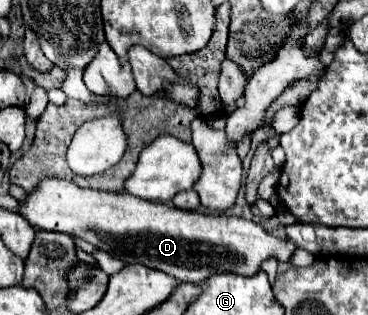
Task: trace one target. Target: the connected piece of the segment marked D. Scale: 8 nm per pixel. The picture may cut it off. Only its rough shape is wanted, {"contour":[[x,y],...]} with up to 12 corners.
{"contour":[[38,182],[18,214],[180,282],[290,262],[246,218]]}

